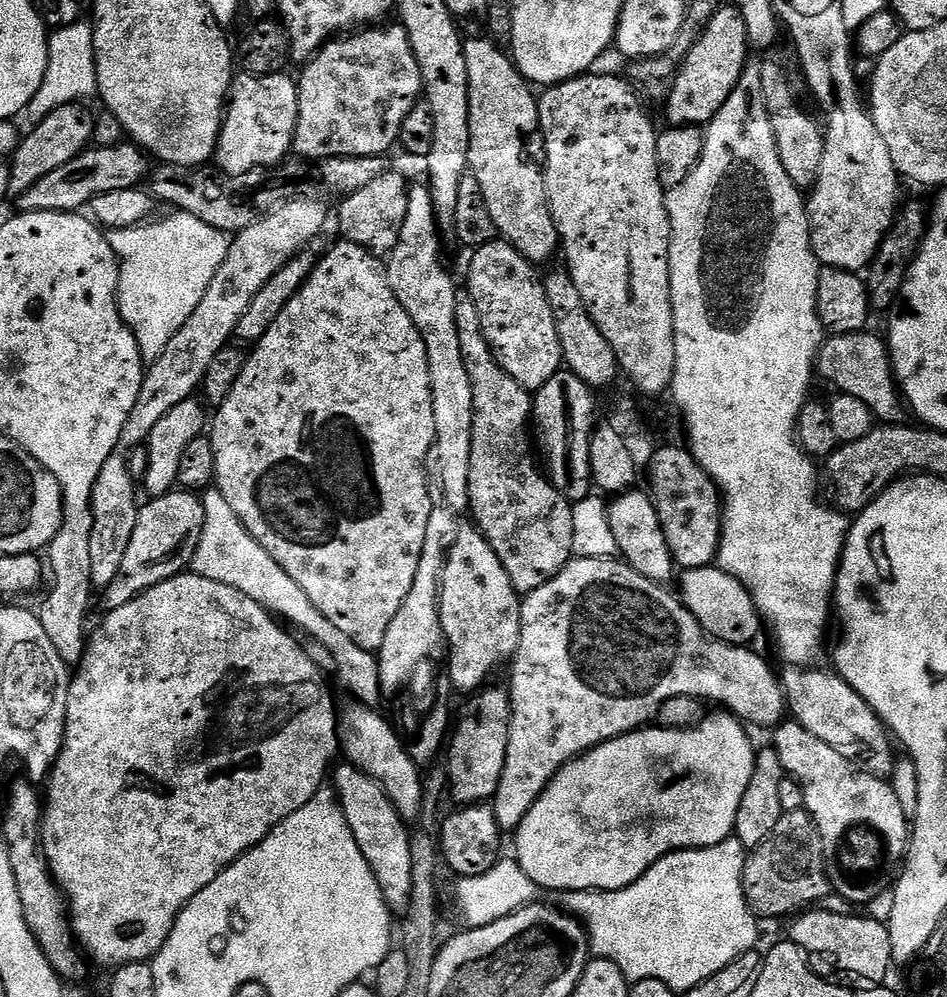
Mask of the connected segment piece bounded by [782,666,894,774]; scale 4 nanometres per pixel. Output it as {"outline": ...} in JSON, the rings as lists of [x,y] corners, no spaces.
{"outline":[[[788,666],[783,669],[782,683],[784,693],[788,695],[791,719],[810,730],[816,740],[826,742],[826,746],[838,750],[838,754],[846,759],[859,762],[867,771],[891,773],[894,768],[893,741],[878,713],[835,671],[819,672],[818,669],[816,666]]]}

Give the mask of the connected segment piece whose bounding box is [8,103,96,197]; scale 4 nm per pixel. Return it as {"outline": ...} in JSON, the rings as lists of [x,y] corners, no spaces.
{"outline":[[[83,103],[67,104],[54,110],[45,120],[35,125],[36,129],[29,136],[27,133],[21,139],[10,157],[12,177],[8,191],[13,197],[18,197],[26,190],[30,190],[30,186],[34,186],[38,178],[46,178],[46,174],[58,170],[58,166],[66,166],[70,158],[82,154],[85,148],[92,144],[92,131],[96,117],[91,111],[88,113],[84,107]]]}

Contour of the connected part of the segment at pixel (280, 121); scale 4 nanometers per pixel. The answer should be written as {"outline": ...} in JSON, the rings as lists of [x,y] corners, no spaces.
{"outline":[[[279,72],[269,76],[240,74],[235,77],[226,105],[215,163],[227,176],[241,176],[255,168],[271,169],[283,165],[284,155],[292,152],[292,139],[298,122],[297,81]]]}

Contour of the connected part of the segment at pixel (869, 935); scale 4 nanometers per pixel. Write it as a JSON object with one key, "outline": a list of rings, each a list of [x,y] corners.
{"outline":[[[819,910],[801,911],[792,922],[791,943],[803,948],[813,957],[833,956],[842,971],[861,976],[864,979],[861,981],[887,981],[884,979],[887,978],[888,971],[894,968],[892,943],[887,923],[880,921],[879,924],[878,921],[871,920],[863,914],[843,916],[842,914],[826,914]]]}

